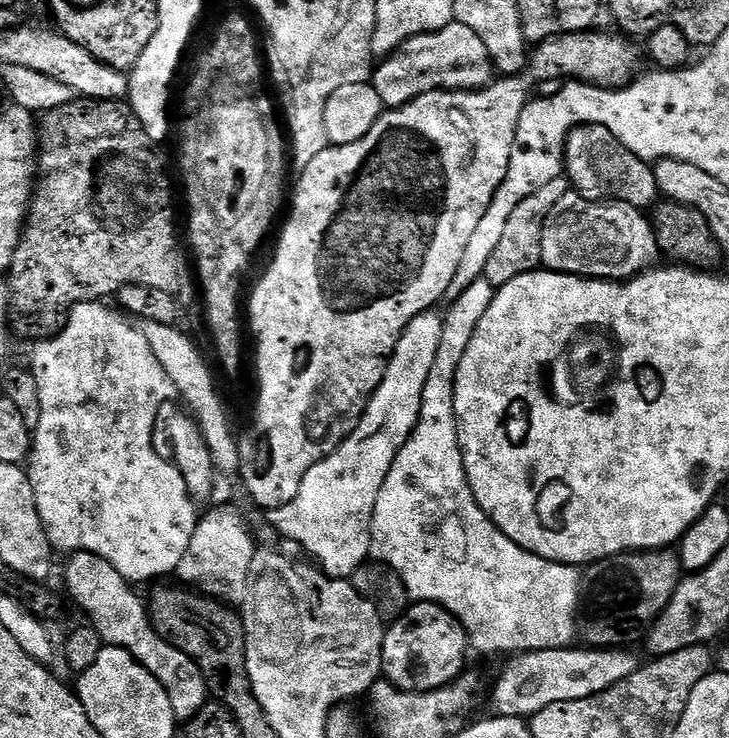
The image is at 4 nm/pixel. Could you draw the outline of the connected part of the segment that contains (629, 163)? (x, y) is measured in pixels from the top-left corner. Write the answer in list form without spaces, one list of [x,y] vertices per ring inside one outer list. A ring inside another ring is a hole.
[[[584,124],[573,129],[568,136],[564,150],[566,176],[575,195],[593,202],[617,200],[619,204],[629,204],[641,210],[648,210],[657,203],[661,195],[656,181],[656,173],[649,161],[638,158],[622,142],[606,130],[606,126]]]

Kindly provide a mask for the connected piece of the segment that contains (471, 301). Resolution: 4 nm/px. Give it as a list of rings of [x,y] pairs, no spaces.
[[[481,278],[468,285],[459,295],[460,297],[453,302],[452,309],[446,312],[444,316],[442,346],[438,346],[436,365],[434,366],[434,370],[430,370],[430,378],[426,382],[424,405],[420,411],[420,420],[416,423],[416,428],[412,431],[412,437],[406,442],[406,446],[402,446],[398,458],[394,458],[394,466],[390,470],[390,474],[386,478],[382,490],[378,494],[378,502],[374,506],[374,518],[372,519],[372,551],[370,556],[373,561],[385,564],[388,568],[393,568],[394,571],[400,575],[409,597],[411,597],[413,601],[422,604],[436,604],[440,608],[446,609],[451,616],[455,616],[456,619],[459,620],[460,625],[468,631],[470,648],[473,653],[481,652],[484,656],[496,656],[499,652],[523,654],[526,652],[546,650],[547,648],[566,648],[575,641],[572,639],[574,639],[575,636],[577,639],[578,636],[578,613],[582,608],[582,600],[580,604],[581,569],[570,564],[559,564],[553,560],[547,560],[546,558],[535,556],[526,550],[522,550],[522,546],[518,546],[510,538],[506,538],[506,534],[502,534],[502,530],[498,530],[498,526],[484,513],[482,506],[478,506],[478,502],[470,490],[470,482],[464,469],[464,449],[461,448],[458,442],[458,430],[456,429],[454,382],[456,381],[458,366],[466,354],[466,346],[470,346],[470,338],[474,338],[474,330],[482,322],[482,318],[486,312],[490,310],[494,295],[494,286],[487,278]]]

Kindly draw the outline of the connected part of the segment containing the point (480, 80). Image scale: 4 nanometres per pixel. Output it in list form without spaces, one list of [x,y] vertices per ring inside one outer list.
[[[453,22],[440,32],[417,36],[405,49],[383,59],[373,71],[372,83],[385,107],[394,109],[433,90],[477,90],[487,88],[493,80],[492,56],[482,38],[478,38],[470,26]]]

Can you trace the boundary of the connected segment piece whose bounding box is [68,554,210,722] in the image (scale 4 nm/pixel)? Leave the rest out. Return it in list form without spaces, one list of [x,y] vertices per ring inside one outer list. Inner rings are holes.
[[[77,555],[68,564],[68,588],[76,599],[76,604],[89,616],[91,627],[95,628],[105,645],[112,645],[126,650],[142,666],[162,682],[174,706],[177,721],[192,720],[209,703],[208,682],[200,668],[185,652],[178,650],[170,642],[158,635],[152,626],[149,609],[140,601],[135,587],[128,583],[110,562],[97,556]]]

